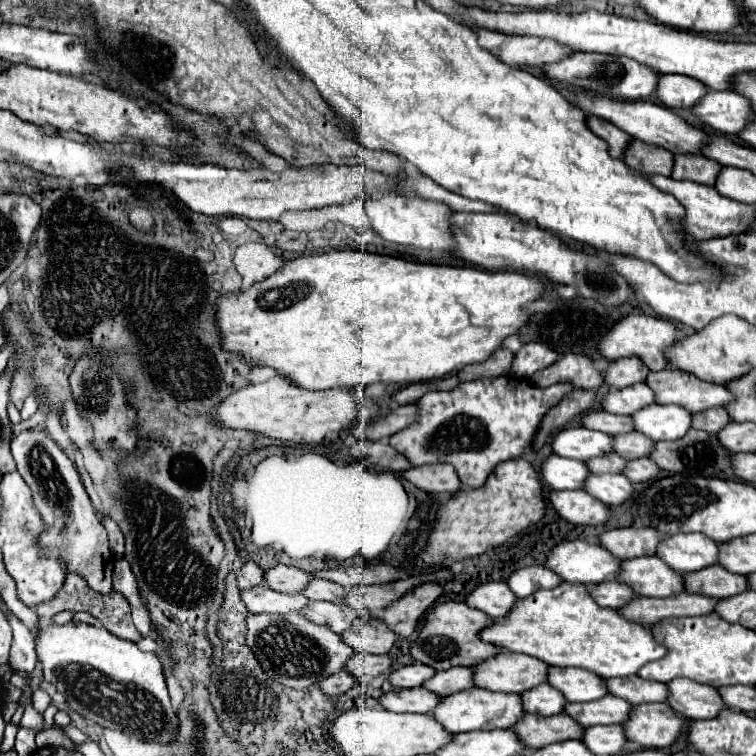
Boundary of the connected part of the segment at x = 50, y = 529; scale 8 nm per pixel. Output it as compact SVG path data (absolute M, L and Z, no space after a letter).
M26 430L12 440L16 470L26 480L34 496L34 508L42 516L44 530L38 538L38 556L54 556L66 564L68 572L80 574L86 584L100 594L112 592L112 554L108 534L94 514L92 502L80 482L74 462L64 454L46 432Z

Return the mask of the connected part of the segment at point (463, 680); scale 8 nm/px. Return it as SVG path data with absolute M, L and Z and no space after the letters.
M450 668L446 672L436 672L422 686L426 686L430 692L436 692L438 696L448 696L448 694L474 686L472 670L470 668Z

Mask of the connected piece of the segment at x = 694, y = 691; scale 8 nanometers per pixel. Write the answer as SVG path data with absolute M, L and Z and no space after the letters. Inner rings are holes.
M686 678L670 680L668 688L668 704L688 720L702 720L702 718L716 718L720 710L724 710L724 702L716 688L704 686Z

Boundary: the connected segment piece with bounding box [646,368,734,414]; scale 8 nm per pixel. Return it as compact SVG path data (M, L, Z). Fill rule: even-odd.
M664 368L660 372L650 372L646 384L652 388L656 404L676 404L688 412L702 412L714 406L724 406L734 396L722 388L722 384L710 384L682 370Z

